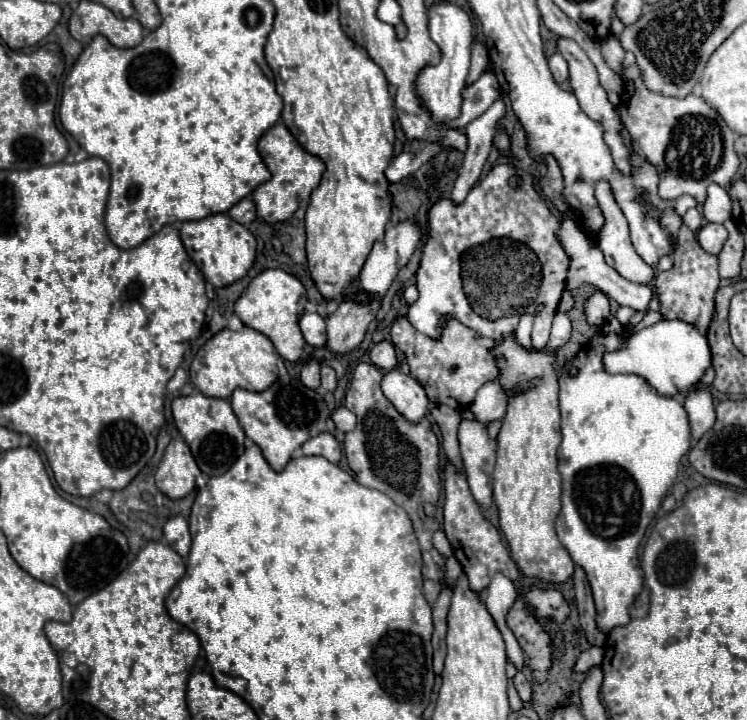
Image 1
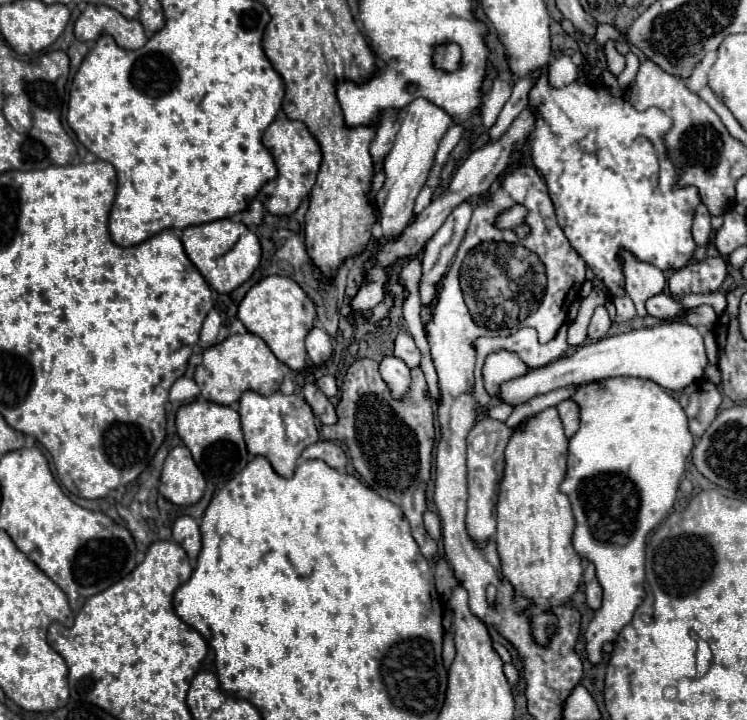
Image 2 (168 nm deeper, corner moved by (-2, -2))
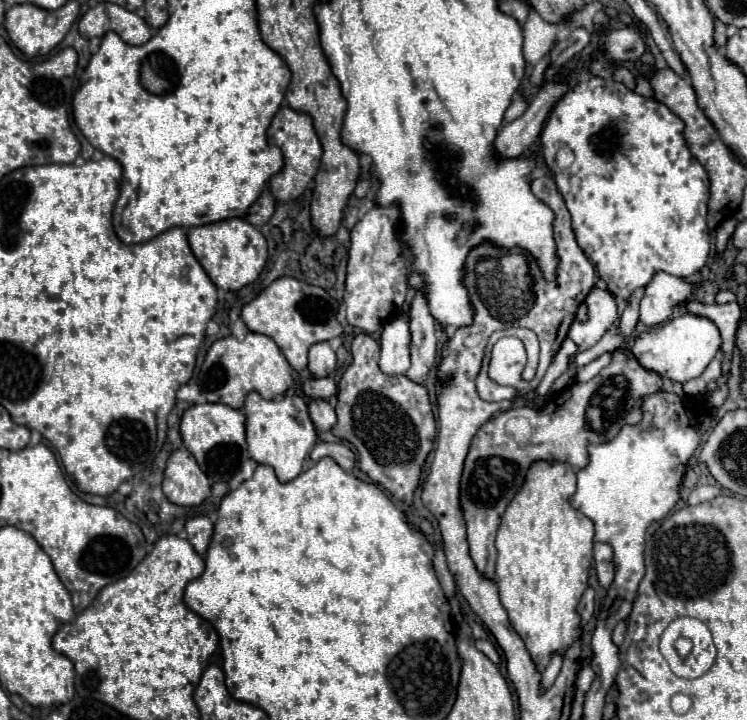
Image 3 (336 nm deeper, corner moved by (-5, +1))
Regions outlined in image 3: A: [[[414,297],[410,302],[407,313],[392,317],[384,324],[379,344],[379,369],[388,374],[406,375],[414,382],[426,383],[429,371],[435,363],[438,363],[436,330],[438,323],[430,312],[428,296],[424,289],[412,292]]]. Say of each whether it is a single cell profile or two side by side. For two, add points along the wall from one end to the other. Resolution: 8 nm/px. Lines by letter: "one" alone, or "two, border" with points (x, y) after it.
A: two, border (407, 313), (410, 365), (405, 374)

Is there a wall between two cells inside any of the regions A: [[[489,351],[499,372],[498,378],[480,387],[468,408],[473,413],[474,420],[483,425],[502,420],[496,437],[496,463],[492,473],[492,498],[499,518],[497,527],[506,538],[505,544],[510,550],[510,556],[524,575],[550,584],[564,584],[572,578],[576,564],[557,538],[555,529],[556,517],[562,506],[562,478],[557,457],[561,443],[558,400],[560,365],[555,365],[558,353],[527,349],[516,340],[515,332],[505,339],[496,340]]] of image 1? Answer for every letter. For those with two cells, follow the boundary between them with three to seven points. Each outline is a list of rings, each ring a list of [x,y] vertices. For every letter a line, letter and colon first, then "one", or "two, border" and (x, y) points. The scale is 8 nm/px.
A: two, border (497, 380), (506, 395), (506, 407), (502, 419)

